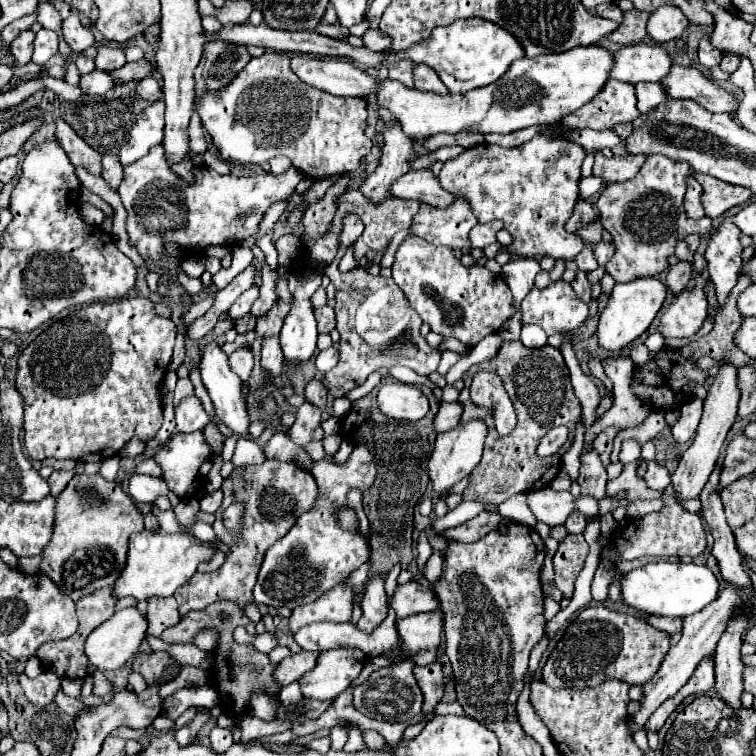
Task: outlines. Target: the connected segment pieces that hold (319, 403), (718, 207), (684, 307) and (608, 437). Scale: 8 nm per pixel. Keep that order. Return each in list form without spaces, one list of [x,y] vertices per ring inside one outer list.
[[[310,381],[308,385],[306,385],[306,401],[308,403],[312,403],[314,407],[320,407],[320,409],[324,409],[326,407],[326,397],[328,397],[328,391],[326,391],[326,387],[320,383],[320,381]]]
[[[691,168],[691,175],[704,187],[702,193],[702,205],[708,217],[718,219],[720,215],[724,215],[728,209],[736,207],[736,205],[746,205],[752,201],[752,191],[740,187],[740,185],[728,185],[720,179],[708,177],[708,175],[700,175]]]
[[[702,287],[684,289],[674,297],[670,309],[660,319],[664,337],[692,337],[708,317],[708,297]]]
[[[608,427],[608,429],[604,429],[598,437],[596,437],[596,441],[592,443],[592,449],[598,453],[598,457],[600,457],[600,461],[602,461],[602,465],[606,467],[608,465],[608,457],[610,457],[610,451],[612,451],[612,439],[614,439],[614,435],[618,433],[618,429],[616,427]]]

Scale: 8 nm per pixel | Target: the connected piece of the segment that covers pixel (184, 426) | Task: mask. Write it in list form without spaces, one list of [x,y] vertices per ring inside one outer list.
[[[192,395],[180,401],[180,405],[176,407],[176,429],[180,433],[194,433],[200,431],[208,425],[208,415],[202,407],[202,401]]]

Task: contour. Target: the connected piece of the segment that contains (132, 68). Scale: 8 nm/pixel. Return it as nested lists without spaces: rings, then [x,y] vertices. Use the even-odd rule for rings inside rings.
[[[140,59],[136,63],[126,63],[124,67],[112,71],[112,75],[116,77],[116,83],[128,83],[128,81],[140,81],[148,75],[152,75],[154,71],[154,63],[148,59]]]

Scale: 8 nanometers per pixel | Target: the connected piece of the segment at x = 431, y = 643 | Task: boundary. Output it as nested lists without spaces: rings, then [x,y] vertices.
[[[436,609],[430,613],[418,613],[396,621],[396,629],[402,637],[402,647],[390,651],[388,655],[412,653],[414,663],[426,667],[436,661],[436,649],[440,645],[444,627],[444,611]]]

